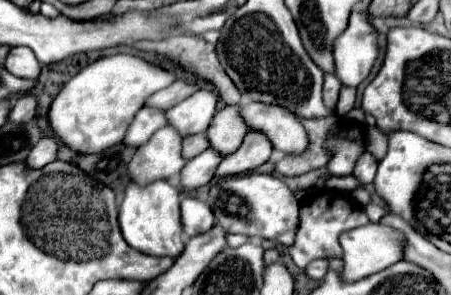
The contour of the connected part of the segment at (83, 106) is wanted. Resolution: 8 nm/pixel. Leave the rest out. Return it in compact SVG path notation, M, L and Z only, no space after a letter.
M133 54L99 58L75 74L49 106L47 122L53 136L77 154L99 154L123 140L131 118L141 110L147 96L167 88L175 76Z

